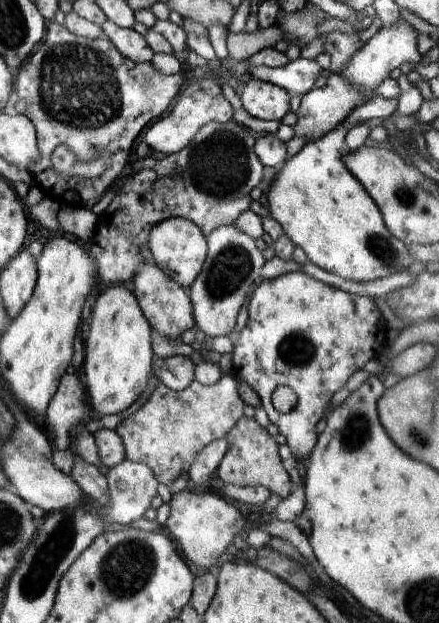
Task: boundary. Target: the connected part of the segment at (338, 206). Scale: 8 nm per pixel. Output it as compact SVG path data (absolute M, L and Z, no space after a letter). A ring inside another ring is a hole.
M377 95L376 98L354 108L338 125L324 134L320 139L311 141L292 156L278 172L267 193L267 209L283 227L284 234L299 246L308 256L308 260L353 282L373 282L377 278L389 276L396 272L407 272L414 258L403 241L395 238L385 226L381 211L367 194L363 185L350 174L344 165L343 153L346 150L345 135L347 131L360 123L367 123L371 118L391 116L397 108L398 100L389 100Z

